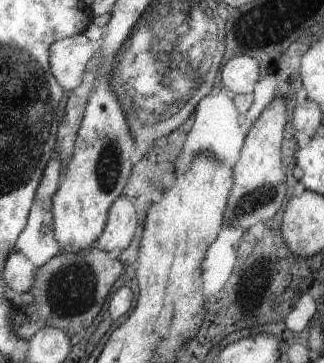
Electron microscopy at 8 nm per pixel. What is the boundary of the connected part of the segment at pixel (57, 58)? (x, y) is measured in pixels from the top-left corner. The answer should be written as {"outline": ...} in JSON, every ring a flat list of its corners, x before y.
{"outline":[[87,34,73,36,53,44,51,68,57,82,69,92,77,90,83,84,95,54,97,54,97,44,93,44,87,38]]}

